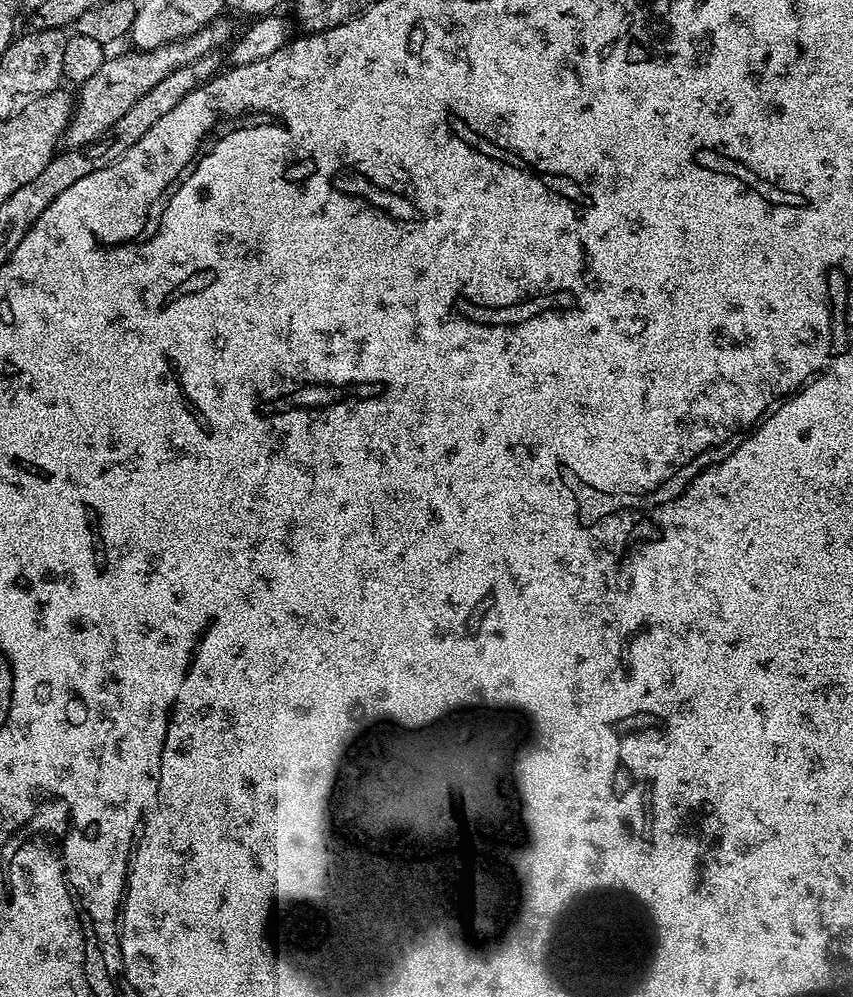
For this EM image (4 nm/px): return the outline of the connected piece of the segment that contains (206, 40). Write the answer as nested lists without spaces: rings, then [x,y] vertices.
[[[224,19],[210,21],[205,28],[184,40],[175,40],[157,48],[131,50],[121,56],[109,55],[102,62],[102,67],[79,85],[80,93],[75,93],[72,116],[64,131],[63,143],[69,148],[77,148],[86,142],[94,142],[106,134],[106,130],[110,130],[110,126],[114,126],[114,122],[118,122],[118,118],[122,118],[122,114],[126,114],[126,110],[130,110],[130,106],[134,106],[134,102],[142,98],[150,86],[158,86],[166,74],[174,74],[174,70],[202,58],[207,52],[216,52],[220,47],[223,49],[234,36],[231,22]]]

